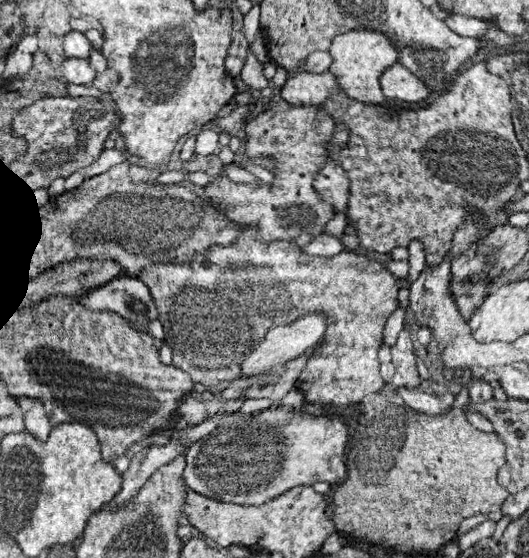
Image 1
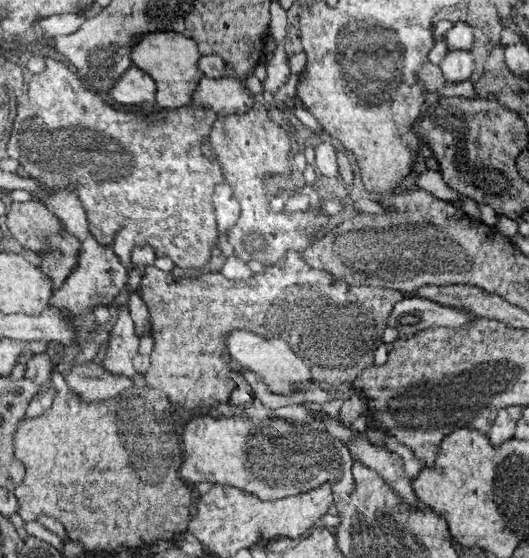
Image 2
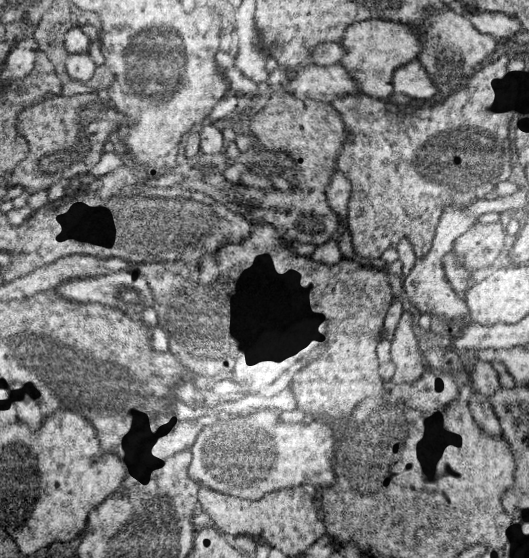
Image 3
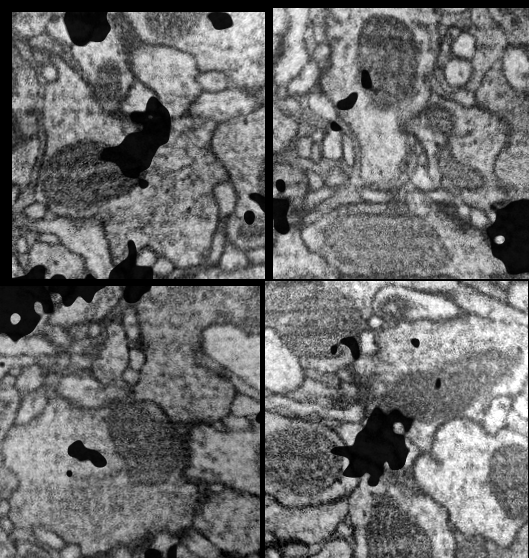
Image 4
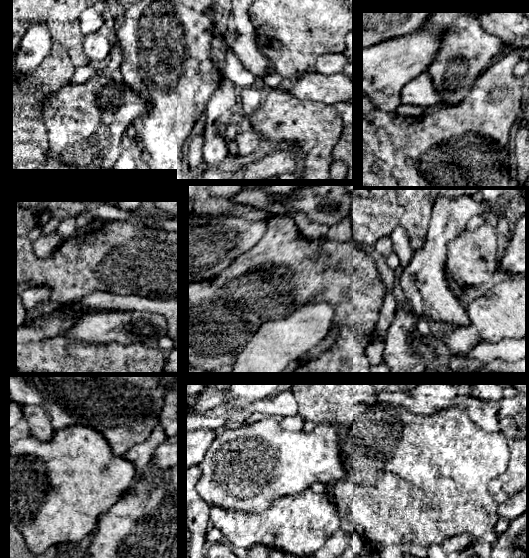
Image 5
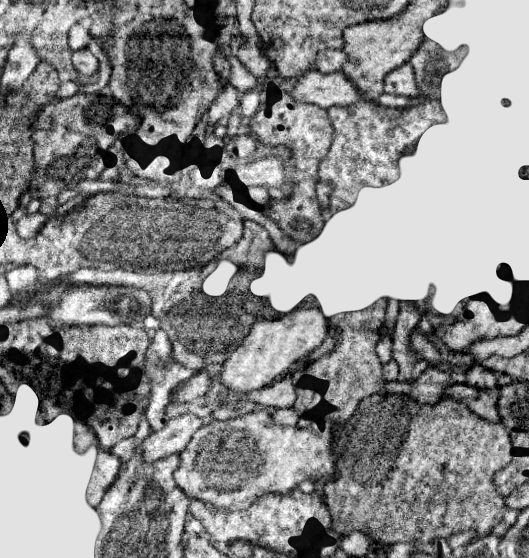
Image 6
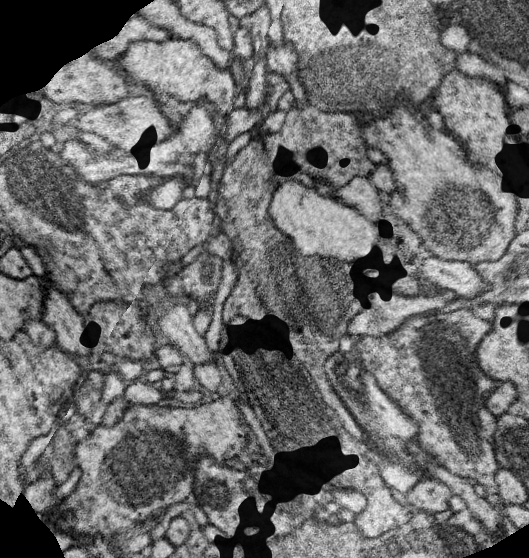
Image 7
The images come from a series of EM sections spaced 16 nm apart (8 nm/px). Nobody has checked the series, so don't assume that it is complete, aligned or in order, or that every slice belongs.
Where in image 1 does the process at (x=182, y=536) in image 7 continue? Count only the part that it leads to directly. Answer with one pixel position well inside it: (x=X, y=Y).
(x=77, y=71)

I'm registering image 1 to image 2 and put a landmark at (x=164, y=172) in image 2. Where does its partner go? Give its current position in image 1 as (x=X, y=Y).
(x=393, y=163)

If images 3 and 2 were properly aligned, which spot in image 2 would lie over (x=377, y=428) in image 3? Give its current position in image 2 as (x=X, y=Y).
(x=144, y=418)

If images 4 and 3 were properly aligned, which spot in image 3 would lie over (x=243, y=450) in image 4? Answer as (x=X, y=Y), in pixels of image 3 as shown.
(x=284, y=446)

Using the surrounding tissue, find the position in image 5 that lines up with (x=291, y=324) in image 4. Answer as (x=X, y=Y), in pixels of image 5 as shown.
(x=246, y=323)

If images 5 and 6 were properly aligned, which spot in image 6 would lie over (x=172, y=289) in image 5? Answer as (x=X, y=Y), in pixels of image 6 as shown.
(x=156, y=261)

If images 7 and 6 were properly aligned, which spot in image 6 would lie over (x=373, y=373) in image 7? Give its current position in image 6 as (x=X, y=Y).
(x=115, y=329)

